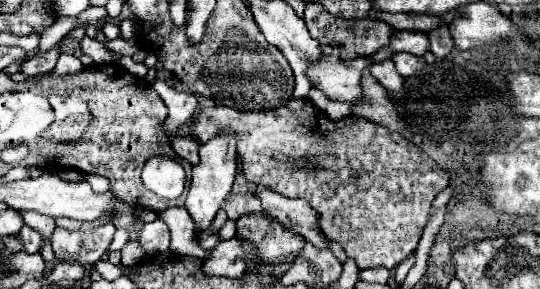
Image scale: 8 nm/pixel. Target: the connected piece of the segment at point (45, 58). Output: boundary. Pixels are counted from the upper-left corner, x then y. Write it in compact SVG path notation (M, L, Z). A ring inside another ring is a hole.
M62 44L60 46L54 46L52 50L46 50L42 54L36 54L32 56L30 60L26 60L22 66L20 66L20 74L32 78L32 76L40 76L40 74L48 74L56 62L58 62L58 56L62 52Z

